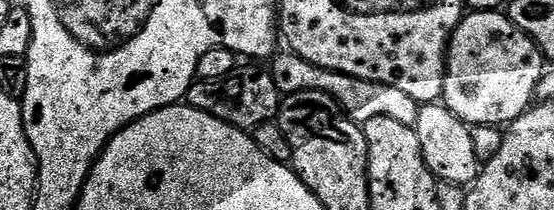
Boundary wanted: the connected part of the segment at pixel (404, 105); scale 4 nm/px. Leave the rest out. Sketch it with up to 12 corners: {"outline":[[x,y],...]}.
{"outline":[[275,53],[279,94],[324,92],[359,124],[416,124],[420,103],[400,88]]}

